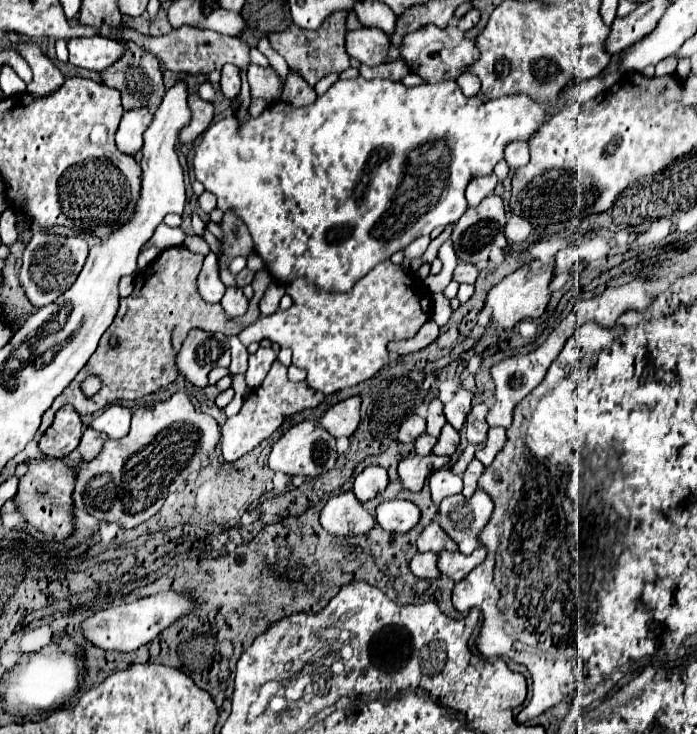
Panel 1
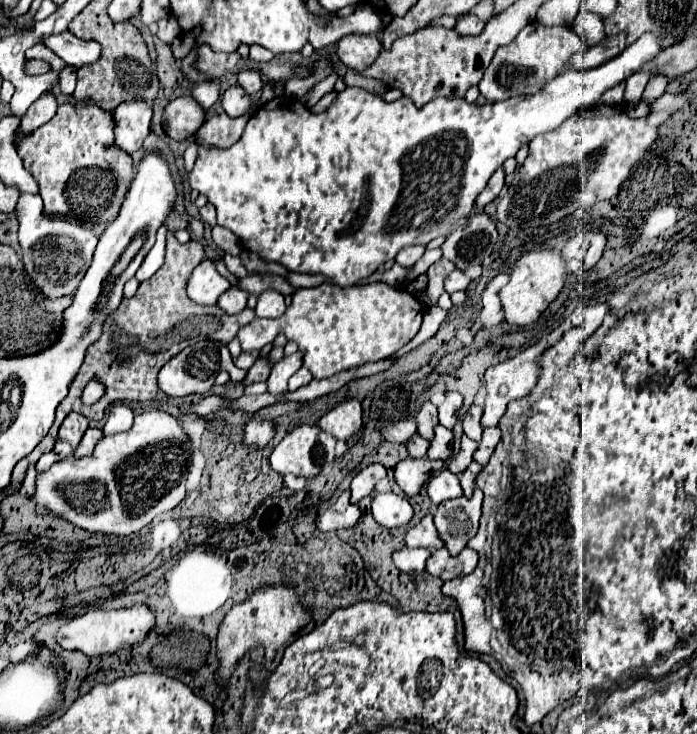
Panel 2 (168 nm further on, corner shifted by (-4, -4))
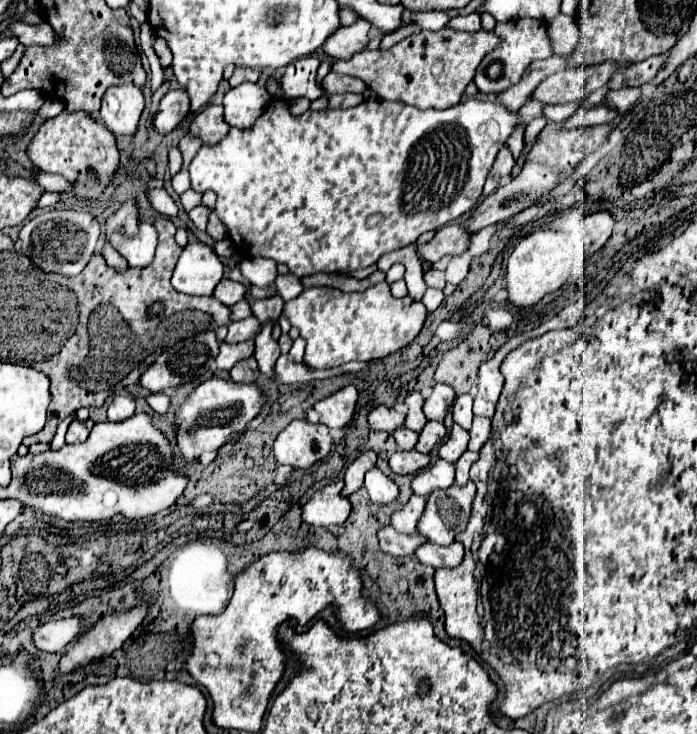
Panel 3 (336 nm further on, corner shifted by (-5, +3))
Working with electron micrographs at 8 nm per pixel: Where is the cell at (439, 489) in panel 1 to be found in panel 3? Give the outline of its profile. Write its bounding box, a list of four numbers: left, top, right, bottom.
[412,460,454,496]

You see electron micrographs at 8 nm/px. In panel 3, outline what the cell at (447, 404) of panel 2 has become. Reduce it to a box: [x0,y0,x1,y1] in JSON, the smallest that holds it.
[424,384,456,422]

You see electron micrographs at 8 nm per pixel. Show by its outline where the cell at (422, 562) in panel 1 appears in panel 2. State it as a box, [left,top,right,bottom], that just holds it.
[393,547,431,573]

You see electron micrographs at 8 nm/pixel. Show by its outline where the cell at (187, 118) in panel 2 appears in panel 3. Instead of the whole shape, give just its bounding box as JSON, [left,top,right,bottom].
[154,90,190,134]

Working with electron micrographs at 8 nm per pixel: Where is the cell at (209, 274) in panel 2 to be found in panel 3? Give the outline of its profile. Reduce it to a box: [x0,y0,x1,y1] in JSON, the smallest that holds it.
[172,242,224,296]

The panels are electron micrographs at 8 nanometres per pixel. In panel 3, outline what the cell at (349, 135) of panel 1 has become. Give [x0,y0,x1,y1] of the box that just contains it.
[190,98,548,278]

